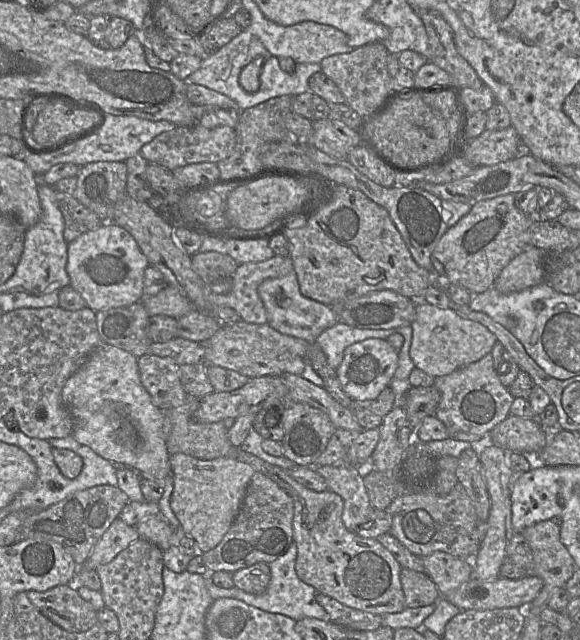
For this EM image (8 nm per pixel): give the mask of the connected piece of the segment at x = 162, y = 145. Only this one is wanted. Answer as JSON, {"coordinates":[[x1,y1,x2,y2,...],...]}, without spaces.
{"coordinates":[[199,124,193,126,176,126,173,130,166,131,145,144,140,153,149,162,156,163,173,171,194,163,219,163,227,159,236,146,235,128,218,126,206,128]]}

